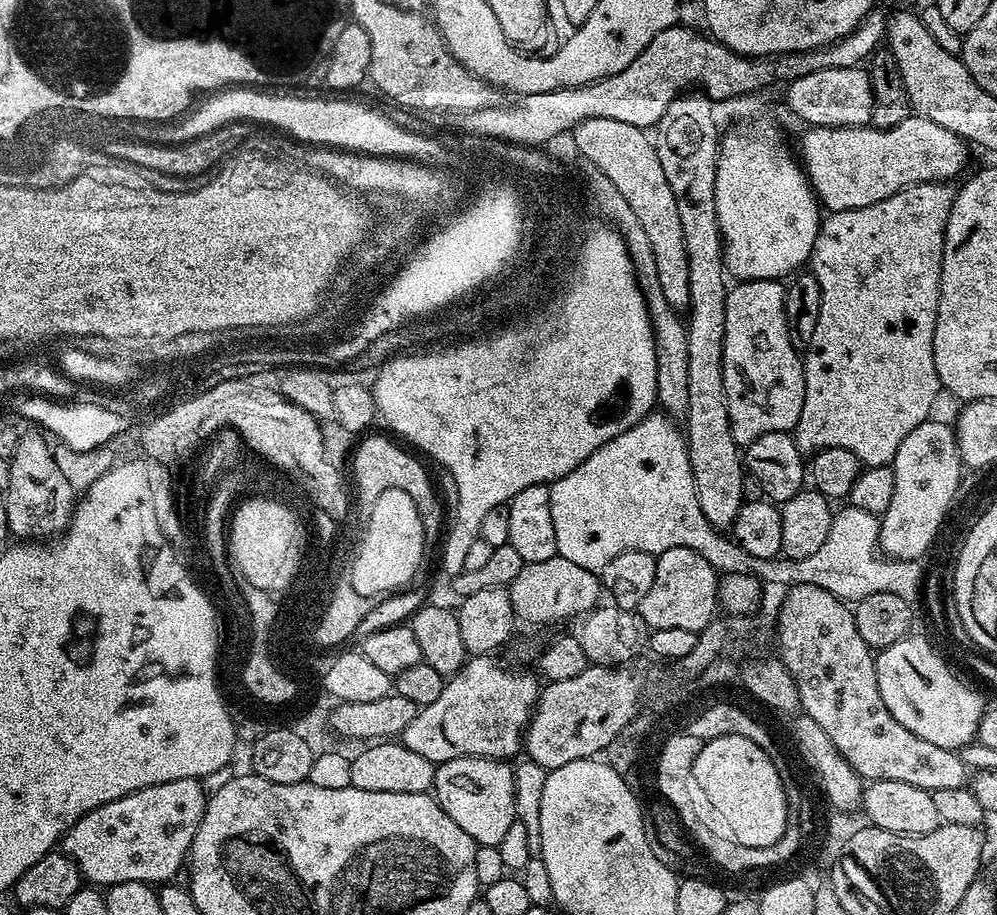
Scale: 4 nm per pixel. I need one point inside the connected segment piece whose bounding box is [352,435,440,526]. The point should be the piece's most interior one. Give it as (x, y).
(379, 464)

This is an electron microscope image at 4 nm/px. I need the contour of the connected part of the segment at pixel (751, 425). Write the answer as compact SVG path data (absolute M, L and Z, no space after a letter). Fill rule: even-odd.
M741 280L729 287L724 381L736 444L747 446L764 434L795 429L805 402L804 361L793 343L788 326L786 288L780 280Z

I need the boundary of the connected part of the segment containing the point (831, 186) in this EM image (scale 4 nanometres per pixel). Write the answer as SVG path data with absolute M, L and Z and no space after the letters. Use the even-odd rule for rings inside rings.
M913 114L906 122L890 126L890 130L865 126L809 127L807 131L800 140L798 156L816 199L828 212L874 206L874 202L882 202L882 198L915 184L952 182L968 164L970 148L966 141L925 116Z

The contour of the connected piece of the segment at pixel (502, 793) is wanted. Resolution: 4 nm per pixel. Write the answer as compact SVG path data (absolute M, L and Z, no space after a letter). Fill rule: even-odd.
M463 756L447 760L436 769L434 795L436 801L470 834L477 845L502 842L506 830L510 830L512 821L516 819L514 806L513 765L502 760L491 760L485 756Z

